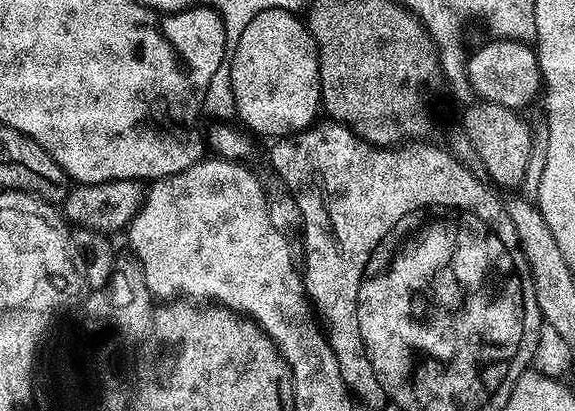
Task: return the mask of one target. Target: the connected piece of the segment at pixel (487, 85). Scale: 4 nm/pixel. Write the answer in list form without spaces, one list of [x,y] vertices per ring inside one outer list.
[[[509,37],[491,38],[491,43],[486,43],[479,49],[475,55],[471,54],[466,61],[466,79],[468,83],[474,86],[474,91],[479,100],[495,103],[496,105],[504,105],[515,109],[523,109],[534,98],[539,98],[540,92],[543,90],[542,70],[538,64],[537,50],[529,42],[521,39],[512,39]]]

